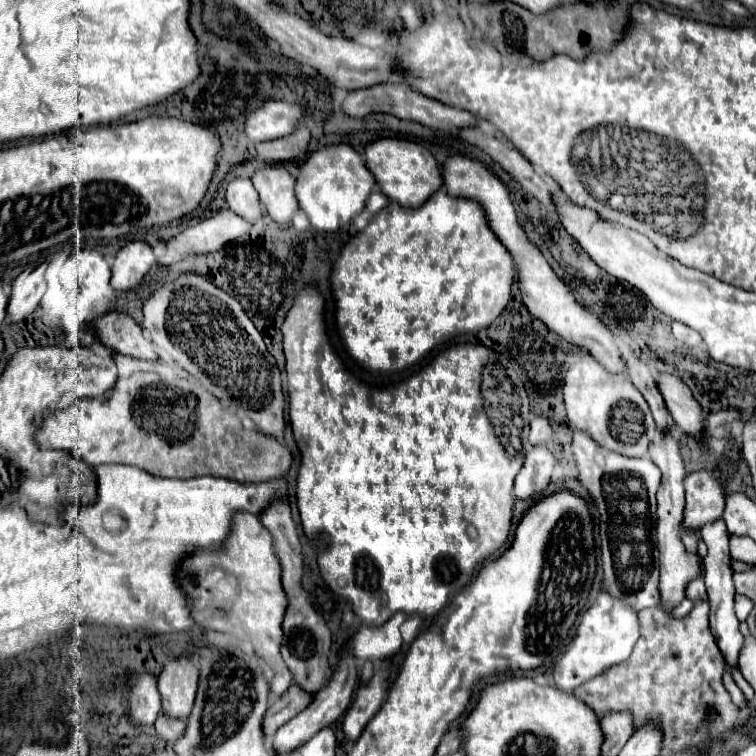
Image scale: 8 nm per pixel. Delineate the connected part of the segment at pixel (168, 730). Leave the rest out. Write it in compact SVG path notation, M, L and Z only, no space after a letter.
M160 715L156 719L156 733L158 737L162 737L164 741L178 741L182 735L184 735L184 729L186 729L186 721L180 721L180 719L172 719L168 715Z

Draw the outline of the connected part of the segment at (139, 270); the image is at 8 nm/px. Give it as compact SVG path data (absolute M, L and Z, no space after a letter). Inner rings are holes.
M138 241L126 245L124 249L118 251L114 259L110 285L118 291L128 291L136 287L142 281L142 277L148 273L148 269L154 265L154 261L156 257L146 243Z

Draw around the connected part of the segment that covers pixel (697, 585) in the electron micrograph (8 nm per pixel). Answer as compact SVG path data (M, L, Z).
M698 578L689 583L686 589L686 598L690 599L691 601L696 601L698 599L708 601L703 578Z

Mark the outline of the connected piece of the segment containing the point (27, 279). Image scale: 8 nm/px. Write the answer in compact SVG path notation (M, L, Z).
M46 263L20 273L12 281L10 301L6 307L6 321L10 325L18 325L20 321L24 321L28 315L36 311L42 295L46 293L44 271L46 271Z

